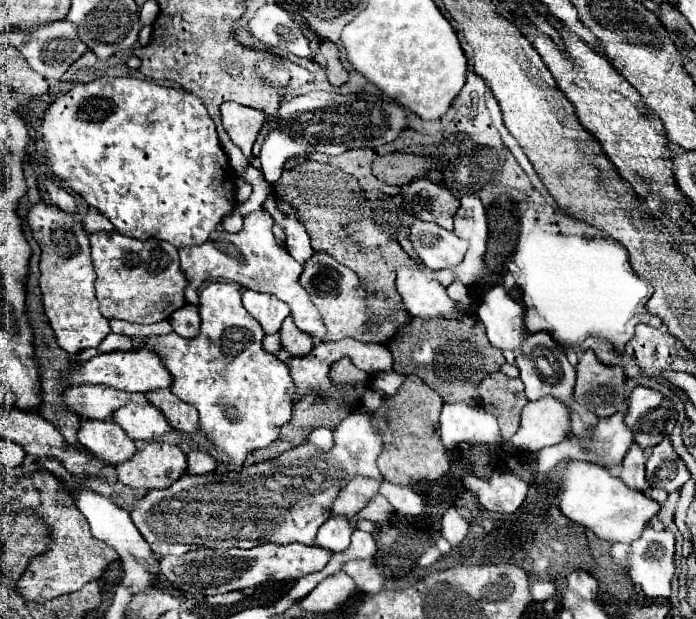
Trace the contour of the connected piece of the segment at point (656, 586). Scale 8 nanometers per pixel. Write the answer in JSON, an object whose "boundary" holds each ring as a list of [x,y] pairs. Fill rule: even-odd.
{"boundary":[[[646,528],[642,538],[638,538],[634,544],[632,544],[632,552],[628,556],[628,574],[632,578],[634,584],[640,584],[644,594],[648,598],[670,598],[670,582],[672,582],[672,576],[674,576],[674,534],[668,532],[668,530],[654,530],[654,528]]]}

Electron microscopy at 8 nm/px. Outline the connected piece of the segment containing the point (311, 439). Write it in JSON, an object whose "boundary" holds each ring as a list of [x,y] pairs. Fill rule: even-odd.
{"boundary":[[[318,428],[318,430],[314,430],[314,432],[308,436],[306,444],[314,444],[314,446],[318,446],[320,450],[330,450],[330,448],[334,446],[332,430],[328,430],[328,428]]]}

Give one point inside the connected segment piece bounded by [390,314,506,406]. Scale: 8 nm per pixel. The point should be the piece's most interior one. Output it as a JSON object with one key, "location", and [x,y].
{"location":[462,356]}

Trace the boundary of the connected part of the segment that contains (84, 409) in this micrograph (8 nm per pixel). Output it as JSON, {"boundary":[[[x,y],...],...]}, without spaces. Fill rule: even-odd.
{"boundary":[[[80,384],[80,386],[68,386],[64,390],[64,402],[66,406],[76,412],[78,416],[84,418],[108,418],[114,414],[114,410],[134,402],[134,404],[150,404],[148,398],[144,394],[132,394],[132,392],[122,392],[104,384],[96,384],[96,386],[88,386],[88,384]]]}

